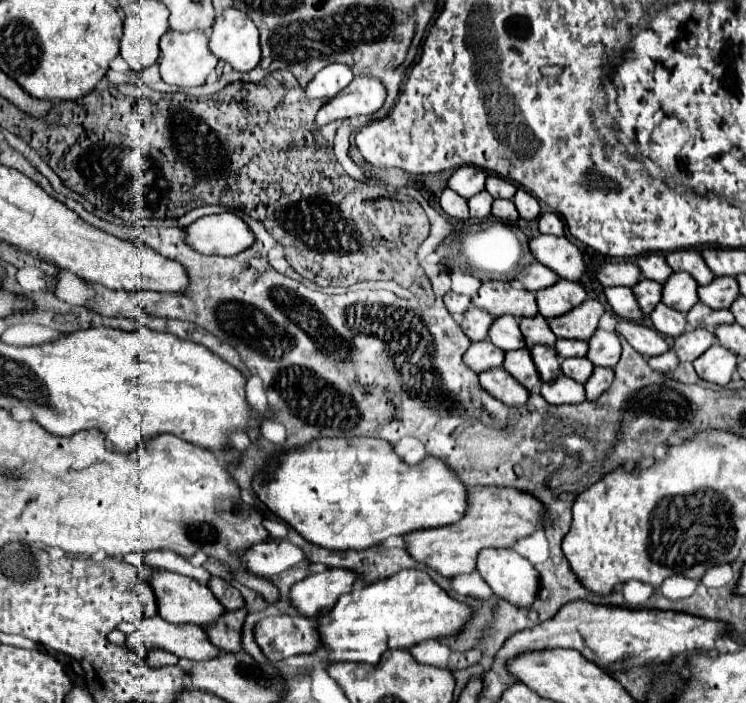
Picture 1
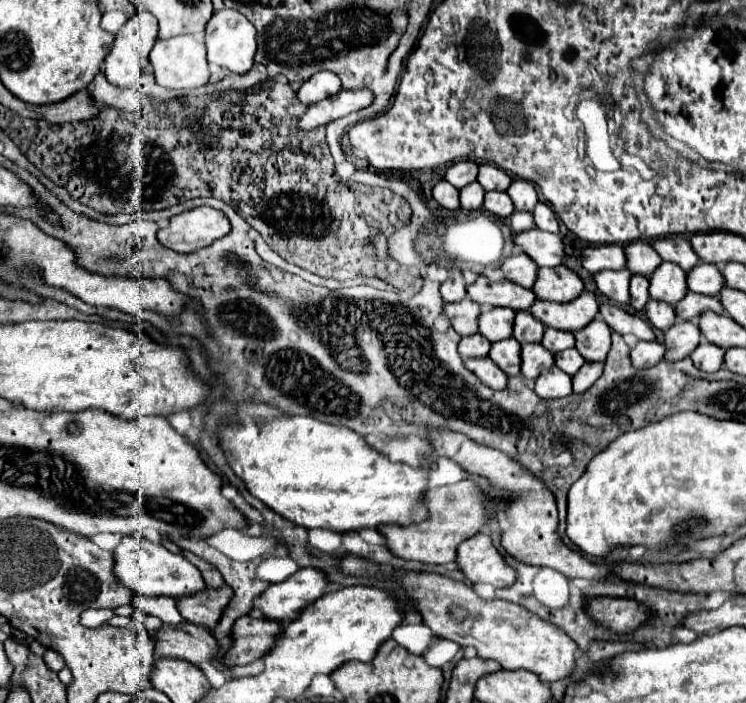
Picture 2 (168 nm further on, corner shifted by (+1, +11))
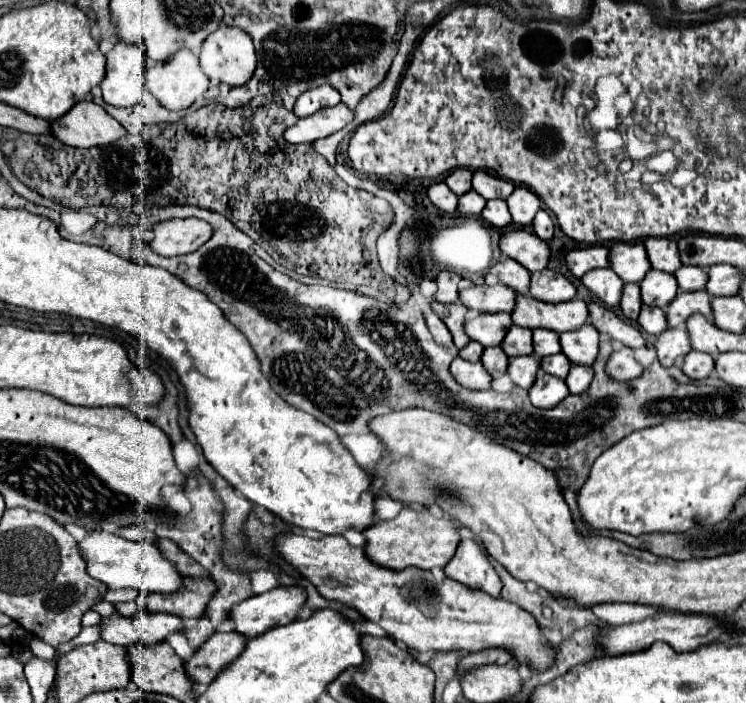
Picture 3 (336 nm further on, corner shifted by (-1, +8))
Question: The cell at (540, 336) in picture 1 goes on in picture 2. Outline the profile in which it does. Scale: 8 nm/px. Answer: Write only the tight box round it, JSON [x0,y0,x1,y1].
[512,310,544,344]

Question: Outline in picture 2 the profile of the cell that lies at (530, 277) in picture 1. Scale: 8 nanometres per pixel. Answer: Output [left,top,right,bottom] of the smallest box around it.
[500,252,538,288]

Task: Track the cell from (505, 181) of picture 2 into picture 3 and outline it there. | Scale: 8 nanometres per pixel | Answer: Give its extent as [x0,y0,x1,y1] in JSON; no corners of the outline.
[472,171,514,199]

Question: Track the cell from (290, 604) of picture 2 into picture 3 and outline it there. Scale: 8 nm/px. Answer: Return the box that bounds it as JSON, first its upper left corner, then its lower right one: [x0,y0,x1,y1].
[230,587,304,639]

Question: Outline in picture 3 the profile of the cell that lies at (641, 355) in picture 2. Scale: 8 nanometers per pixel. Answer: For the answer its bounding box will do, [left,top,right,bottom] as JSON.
[606,347,644,381]

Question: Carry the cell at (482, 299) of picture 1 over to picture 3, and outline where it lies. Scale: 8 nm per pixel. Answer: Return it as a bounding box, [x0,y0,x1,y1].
[460,285,516,313]

